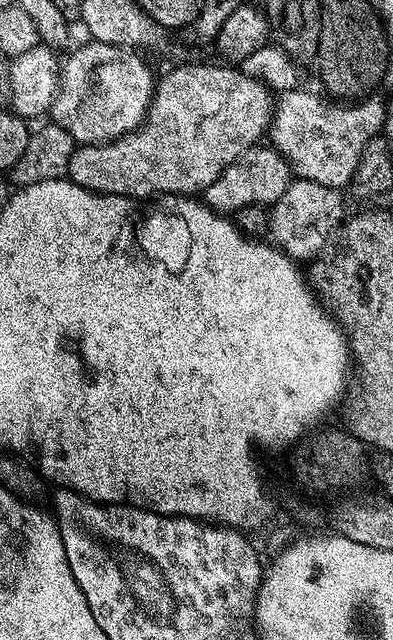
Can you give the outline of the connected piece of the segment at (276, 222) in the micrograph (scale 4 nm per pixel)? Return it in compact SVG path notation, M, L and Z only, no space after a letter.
M304 180L290 181L287 192L283 192L283 196L279 196L279 200L268 211L268 233L273 234L272 241L294 260L315 257L328 244L329 237L336 230L338 233L342 229L346 214L341 196L341 190L332 190L323 184Z

